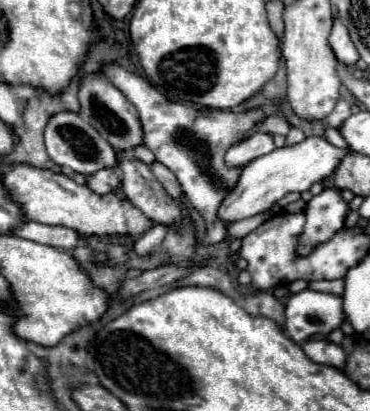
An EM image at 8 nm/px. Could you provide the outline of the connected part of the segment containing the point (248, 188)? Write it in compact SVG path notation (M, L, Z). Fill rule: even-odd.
M308 137L306 141L302 141L294 147L274 149L268 155L248 161L244 167L240 167L242 171L240 171L236 187L220 203L218 219L228 227L240 219L246 219L246 217L252 217L252 215L272 209L272 205L278 203L286 193L308 191L312 183L326 179L340 165L344 155L346 155L344 149L334 147L326 139Z

